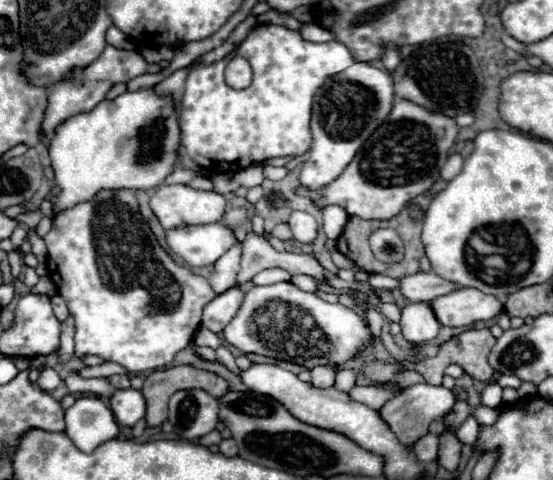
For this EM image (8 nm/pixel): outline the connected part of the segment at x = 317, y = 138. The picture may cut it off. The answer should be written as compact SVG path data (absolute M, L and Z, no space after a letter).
M355 62L347 70L331 76L313 96L311 134L313 144L301 170L301 184L319 190L333 182L353 160L363 142L389 116L395 102L393 76L367 62Z

